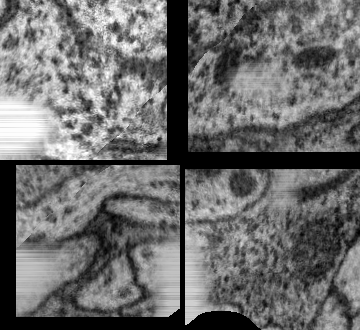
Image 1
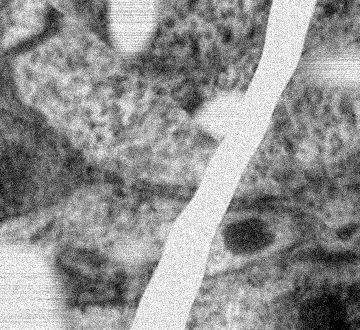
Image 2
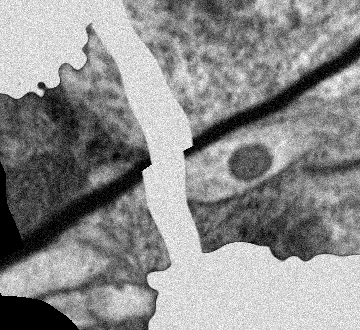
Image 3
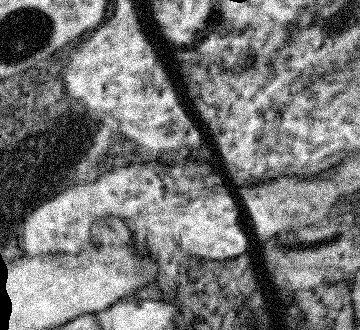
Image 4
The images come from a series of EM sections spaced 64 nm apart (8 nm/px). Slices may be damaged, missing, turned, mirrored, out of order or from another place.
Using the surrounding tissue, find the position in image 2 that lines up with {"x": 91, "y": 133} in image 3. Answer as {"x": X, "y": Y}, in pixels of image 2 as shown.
{"x": 68, "y": 150}

